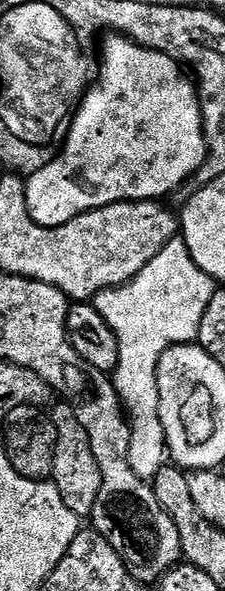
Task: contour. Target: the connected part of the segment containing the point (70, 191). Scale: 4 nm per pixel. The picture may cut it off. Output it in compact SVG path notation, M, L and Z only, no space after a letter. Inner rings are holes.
M111 33L106 38L107 40L101 43L103 60L101 58L98 60L97 78L92 82L87 94L84 95L82 103L74 108L69 120L67 138L63 140L59 154L53 161L49 161L49 165L45 165L45 169L32 171L26 176L27 208L33 221L42 227L60 227L73 221L81 213L96 211L105 205L113 205L114 203L134 203L136 199L166 200L166 195L168 194L168 198L172 193L178 191L188 179L194 176L197 168L203 166L206 160L207 138L203 135L203 111L199 108L199 92L196 84L185 74L184 68L165 53L154 51L152 47L142 46L134 39L128 39L125 35Z

